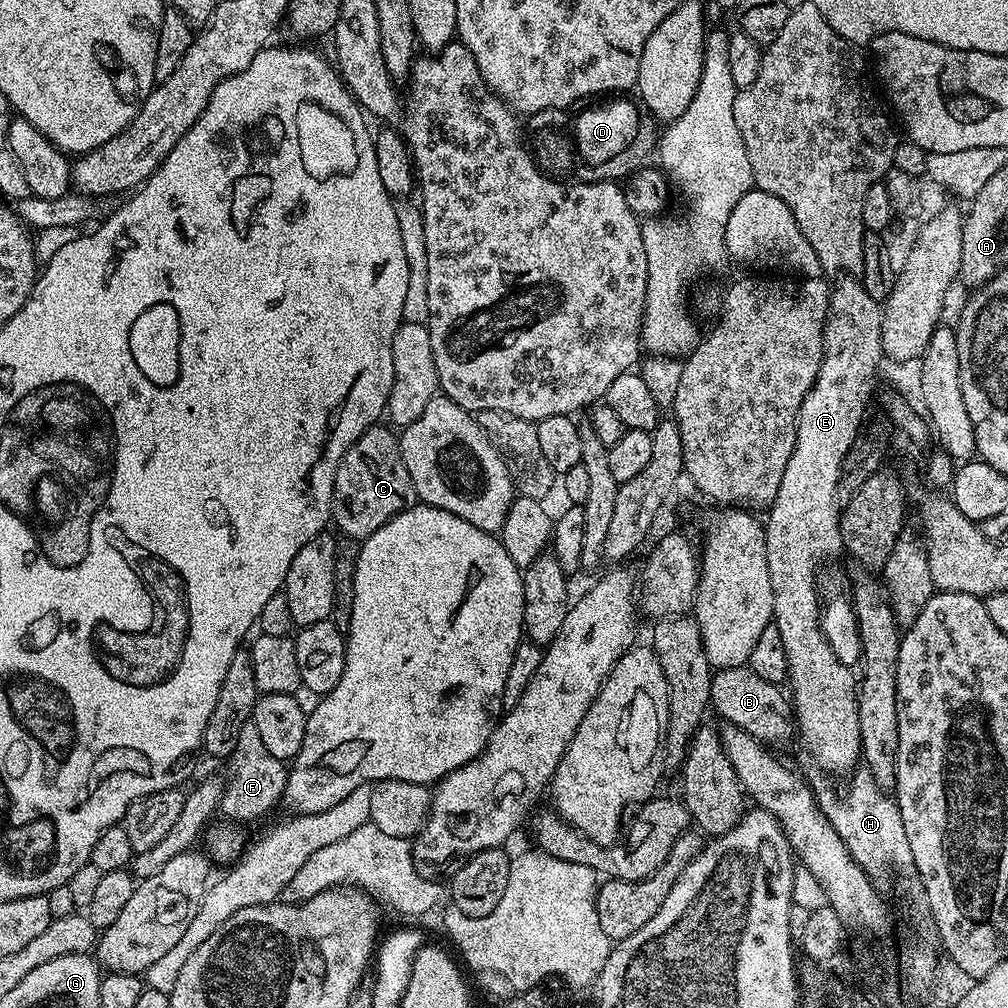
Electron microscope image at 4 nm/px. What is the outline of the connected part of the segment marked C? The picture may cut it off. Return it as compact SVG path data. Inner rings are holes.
M380 427L368 428L348 447L334 474L330 520L353 542L363 542L367 536L374 534L374 530L390 522L390 518L405 508L411 508L418 500L406 462L402 462L397 433L391 427Z

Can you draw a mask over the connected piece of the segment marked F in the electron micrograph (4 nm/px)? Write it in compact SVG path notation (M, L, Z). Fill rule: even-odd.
M251 722L244 724L238 734L238 742L230 757L232 769L226 775L224 793L220 799L219 815L228 822L240 820L256 820L263 812L271 810L284 799L284 787L288 781L288 768L285 761L274 758L262 738L258 738L258 730Z

